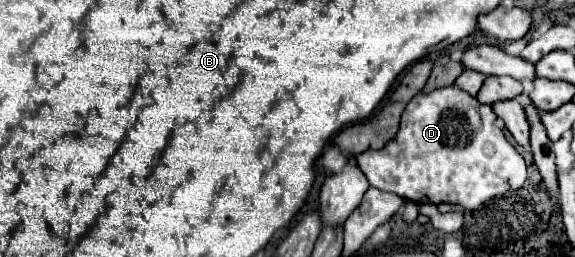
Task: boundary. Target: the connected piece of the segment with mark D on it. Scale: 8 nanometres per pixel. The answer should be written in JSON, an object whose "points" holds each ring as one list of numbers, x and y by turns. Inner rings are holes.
{"points":[[455,86,437,88,429,94,419,92,405,108,397,138,381,150,367,150,357,156,361,172,369,184,393,192,419,204,459,204,477,210,487,200,515,192,527,180,523,156,495,126,491,106,477,102,471,94],[463,118,469,124,469,142,463,146]]}

